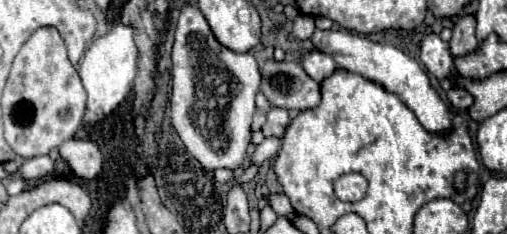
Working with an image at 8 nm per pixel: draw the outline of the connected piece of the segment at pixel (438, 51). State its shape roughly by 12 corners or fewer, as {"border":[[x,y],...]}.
{"border":[[437,34],[421,42],[421,60],[435,78],[449,76],[453,56]]}

